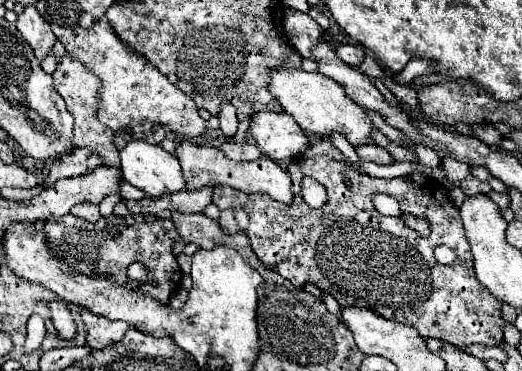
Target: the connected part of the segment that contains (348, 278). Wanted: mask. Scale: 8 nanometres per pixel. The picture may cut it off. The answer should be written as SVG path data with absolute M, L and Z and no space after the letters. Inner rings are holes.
M315 156L301 162L293 162L287 168L291 180L293 180L293 192L295 200L293 204L285 206L281 202L275 202L268 196L255 194L249 196L243 210L249 216L249 228L247 236L251 238L253 252L257 258L273 272L287 278L293 286L303 286L307 282L319 286L321 290L327 290L341 306L359 306L369 308L385 318L397 320L401 324L413 326L419 336L423 338L439 338L445 340L457 348L469 346L469 344L485 344L485 346L499 346L503 342L503 318L501 318L501 306L503 302L497 302L485 286L475 276L473 270L473 256L469 250L469 242L465 238L463 222L459 208L449 200L443 184L433 182L425 174L409 174L399 176L393 180L379 180L371 178L367 174L361 174L357 168L345 164L343 160L335 160L331 156ZM311 176L317 182L321 182L327 188L327 202L321 208L309 208L305 200L301 198L301 178ZM375 194L389 194L399 202L401 214L413 214L423 216L431 222L433 234L429 238L421 238L415 230L407 228L401 216L383 216L373 206ZM439 244L451 246L459 262L453 266L443 266L435 260L433 250Z

